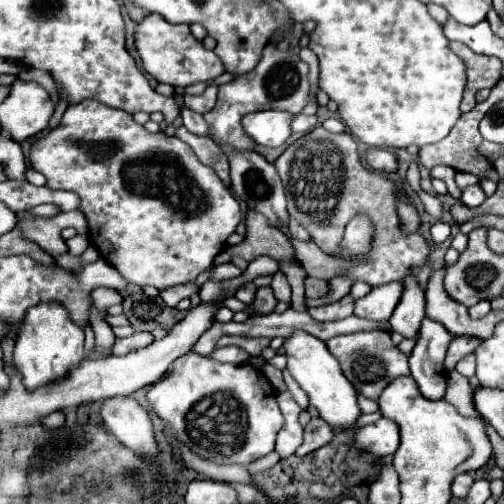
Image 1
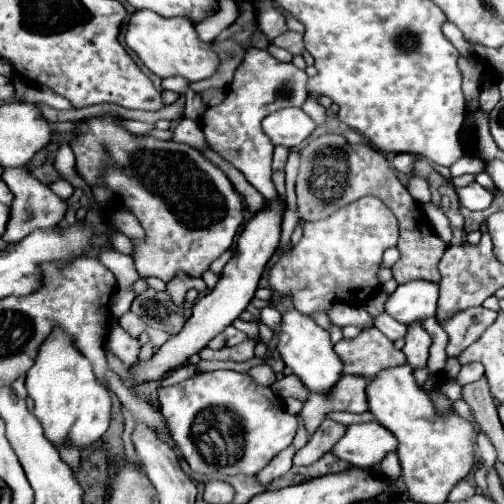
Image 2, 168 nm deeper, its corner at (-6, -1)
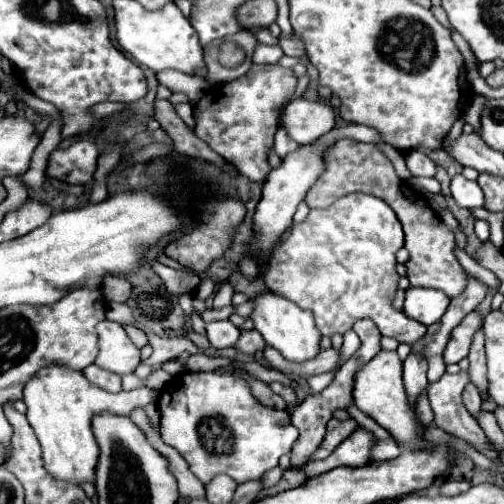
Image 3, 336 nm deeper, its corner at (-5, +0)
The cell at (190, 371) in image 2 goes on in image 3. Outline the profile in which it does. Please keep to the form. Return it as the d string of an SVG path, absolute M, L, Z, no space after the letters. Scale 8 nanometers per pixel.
M49 366L35 374L25 386L23 402L27 404L27 420L37 434L43 448L43 466L55 478L67 484L81 486L85 482L95 484L95 464L99 448L91 432L91 418L101 410L111 410L117 414L131 414L135 408L145 408L155 402L151 388L135 388L131 392L109 394L99 386L87 382L83 372L75 372L63 366Z

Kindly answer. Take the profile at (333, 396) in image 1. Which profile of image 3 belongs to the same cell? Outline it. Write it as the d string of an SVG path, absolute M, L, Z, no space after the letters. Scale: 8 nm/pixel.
M259 292L251 302L253 302L253 312L249 318L253 320L255 330L263 336L267 346L275 348L277 352L283 354L283 358L293 360L293 362L311 360L319 354L321 334L315 328L311 312L301 310L297 304L293 304L291 300L275 294L275 292Z

